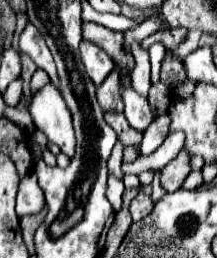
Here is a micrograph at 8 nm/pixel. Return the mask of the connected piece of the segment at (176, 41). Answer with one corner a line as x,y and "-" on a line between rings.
177,27
177,29
159,29
157,33
145,38
141,41
141,47
145,50
149,50
150,46
157,41
161,41
167,49
177,49
187,37
187,29
185,27

